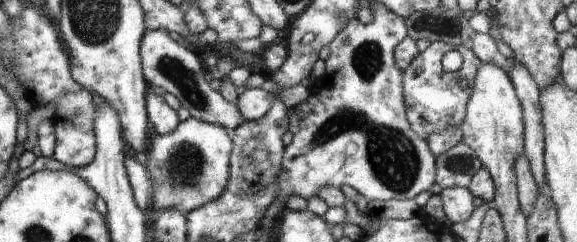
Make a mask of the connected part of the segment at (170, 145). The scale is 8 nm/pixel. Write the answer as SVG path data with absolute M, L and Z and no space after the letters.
M190 117L181 121L173 132L151 132L147 157L149 176L153 180L153 194L149 212L177 210L183 216L217 200L227 186L233 142L229 132L219 124L211 124Z

